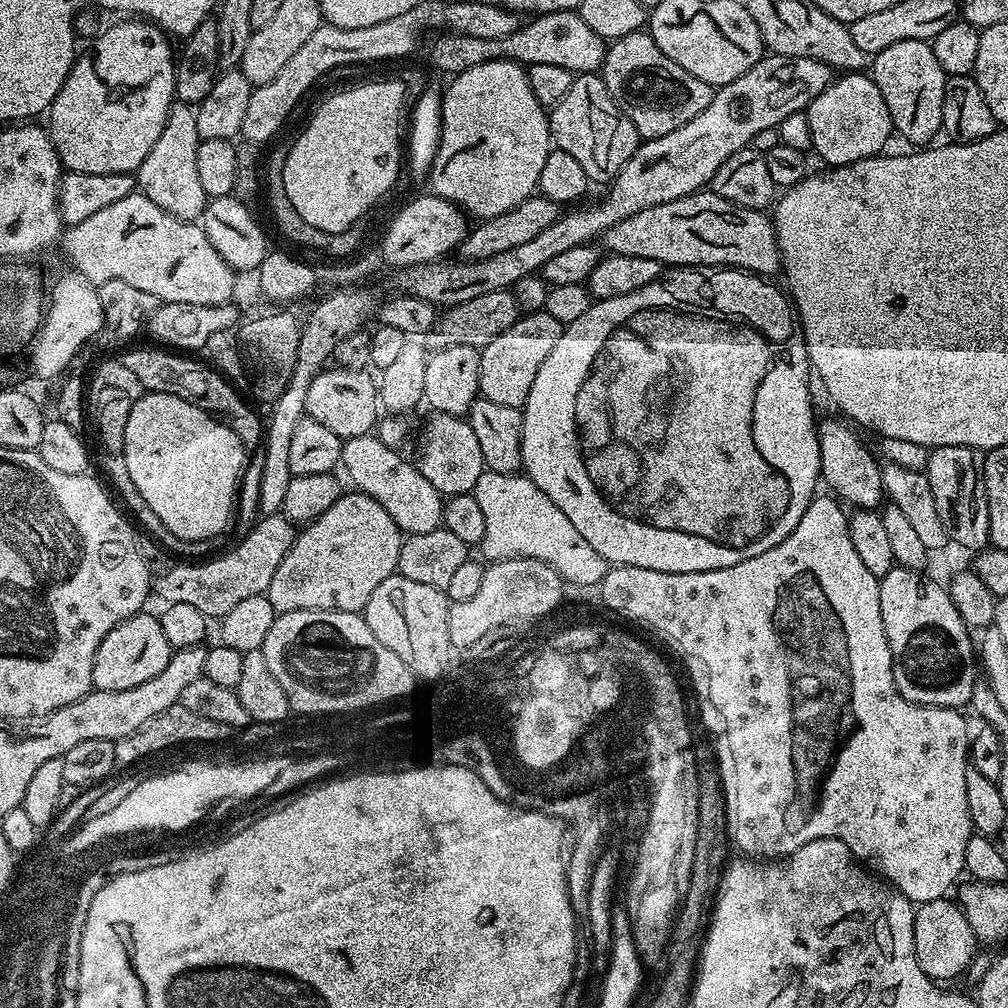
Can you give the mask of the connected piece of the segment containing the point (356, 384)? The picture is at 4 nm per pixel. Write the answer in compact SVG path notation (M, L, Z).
M328 366L317 372L314 382L310 382L310 390L306 390L306 415L338 434L341 442L369 435L378 424L378 384L368 374L358 368L339 366Z

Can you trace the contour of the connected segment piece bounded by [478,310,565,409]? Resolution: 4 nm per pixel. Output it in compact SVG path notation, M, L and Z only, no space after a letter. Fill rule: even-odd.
M543 310L521 315L519 320L506 330L506 334L498 334L494 342L490 342L485 348L480 349L480 396L490 402L498 402L501 406L514 406L523 409L524 404L530 398L530 386L534 386L534 378L538 378L538 370L542 370L542 362L550 358L550 350L558 346L558 338L562 338L565 325L558 322L549 312Z

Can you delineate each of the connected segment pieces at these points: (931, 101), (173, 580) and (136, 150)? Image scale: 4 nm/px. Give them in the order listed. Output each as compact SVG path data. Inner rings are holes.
M907 40L886 46L886 50L871 57L870 75L878 90L882 90L882 98L886 98L897 137L909 140L912 146L924 146L935 141L932 139L936 135L941 135L942 94L946 77L942 66L938 66L938 58L934 58L929 41Z
M264 514L259 518L261 520L245 534L244 541L234 545L229 552L224 552L213 560L176 562L180 564L166 569L157 580L155 577L155 595L157 592L164 599L165 605L194 606L194 610L209 618L226 615L245 598L265 595L274 578L274 570L282 566L282 558L286 558L298 532L292 521L283 514Z
M120 18L117 24L112 24L100 37L96 40L96 45L92 48L92 53L89 56L84 54L77 55L76 62L73 64L70 74L66 78L66 82L62 82L62 90L58 90L58 94L54 98L51 108L46 113L46 119L49 120L49 124L46 124L46 131L48 136L52 139L52 145L56 148L56 153L60 155L60 163L69 172L81 172L82 174L126 174L127 172L135 173L141 166L142 162L146 162L146 154L150 154L150 146L154 146L154 142L158 142L158 134L162 134L162 126L166 124L166 118L168 117L168 111L172 108L174 101L176 100L176 60L174 59L174 48L170 43L169 37L160 28L157 28L155 24L150 20L143 18Z

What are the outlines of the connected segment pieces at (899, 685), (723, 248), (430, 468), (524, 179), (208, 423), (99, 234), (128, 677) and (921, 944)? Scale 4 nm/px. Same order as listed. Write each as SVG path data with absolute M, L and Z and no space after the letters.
M894 566L885 576L879 577L882 626L886 630L892 655L894 686L902 698L921 704L923 708L960 710L972 703L974 686L978 683L978 652L973 637L972 640L968 637L970 629L959 616L949 589L926 577L927 575L899 566Z
M711 190L691 192L674 202L662 202L658 206L638 210L638 214L630 214L630 218L622 218L618 226L610 226L610 230L604 232L602 248L613 256L630 254L630 258L654 258L654 262L661 266L731 266L772 278L782 268L780 247L776 241L775 223L764 215L759 208L743 208L734 202L726 202L726 198Z
M432 412L429 417L420 434L416 457L419 472L445 497L472 492L478 478L486 470L473 428L467 419L445 412Z
M505 58L482 62L470 70L459 73L453 80L456 81L443 89L440 148L437 150L437 156L434 158L430 173L431 191L444 200L451 200L453 204L457 204L469 217L475 218L477 221L489 220L498 214L506 214L506 210L514 210L514 206L518 206L523 200L530 199L537 191L538 174L542 174L542 166L546 163L546 158L554 147L552 134L548 131L549 113L540 105L538 98L534 98L534 90L530 88L525 65L517 61Z
M144 392L134 402L130 418L126 418L123 459L126 470L130 470L134 486L138 486L138 494L146 498L146 506L162 518L162 526L183 540L212 540L227 526L236 500L236 487L240 484L240 471L244 468L244 456L246 449L225 421L190 402L182 402L182 398L174 398L172 392Z
M139 190L130 193L126 198L121 198L118 202L112 203L111 206L105 206L102 210L98 210L91 218L86 218L86 222L78 222L77 224L71 225L71 227L63 233L62 245L63 244L64 252L68 255L69 262L73 264L69 265L94 286L105 284L111 280L130 282L130 286L138 286L138 290L147 290L149 294L154 294L160 301L166 304L218 306L219 304L227 304L233 299L232 291L236 288L236 279L238 279L237 273L222 258L222 254L218 254L218 250L214 250L214 246L210 246L210 238L206 238L203 227L201 227L199 223L191 220L180 220L176 216L169 216L168 213L162 211L158 206L154 206L154 202L150 202L150 198L146 198L143 192Z
M141 610L135 616L126 618L106 638L102 638L102 646L98 646L98 654L94 654L94 670L92 671L92 687L95 690L130 690L134 686L142 686L154 674L166 670L166 662L170 662L173 646L162 634L162 626L155 615L147 616Z
M948 898L935 900L915 909L914 934L910 937L916 951L914 958L933 982L944 982L940 980L948 980L952 975L963 977L978 952L978 941L970 930L970 922L966 922L966 914L959 903L950 901Z

